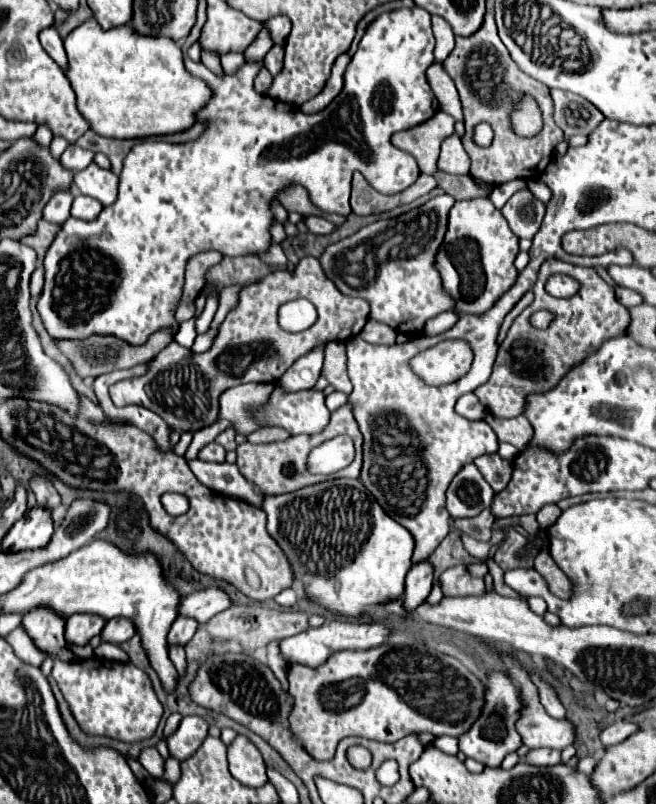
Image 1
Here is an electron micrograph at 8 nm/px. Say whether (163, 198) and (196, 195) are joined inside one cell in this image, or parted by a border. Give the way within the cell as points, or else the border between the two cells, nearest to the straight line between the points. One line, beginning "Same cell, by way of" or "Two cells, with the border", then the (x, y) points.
Same cell, by way of (177, 200), (190, 204)

